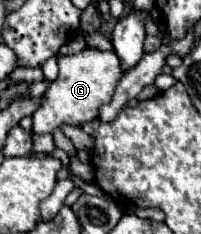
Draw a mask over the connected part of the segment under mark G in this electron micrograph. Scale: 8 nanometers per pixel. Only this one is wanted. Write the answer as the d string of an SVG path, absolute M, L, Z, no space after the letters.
M85 47L77 55L59 57L59 77L45 91L43 105L33 113L33 133L51 133L63 123L81 125L99 117L99 107L111 101L117 83L123 77L123 67L115 51L101 51L95 47Z

